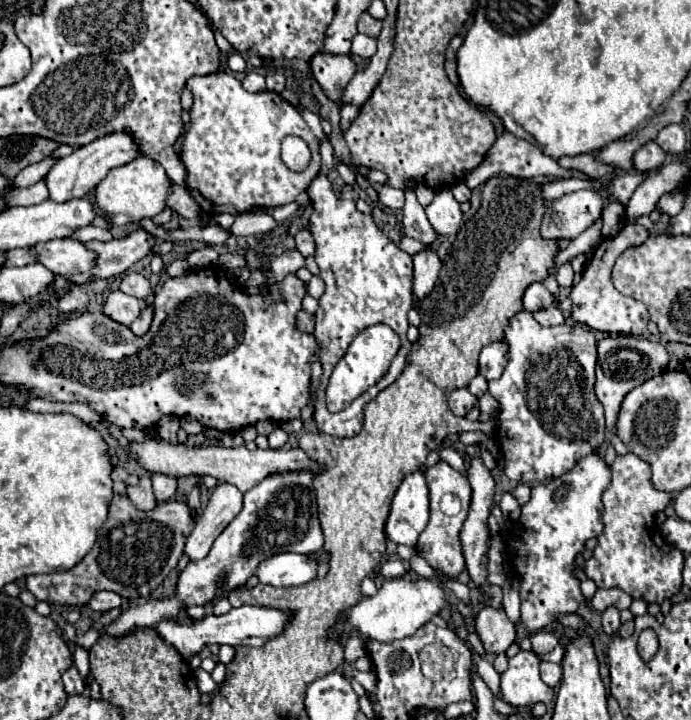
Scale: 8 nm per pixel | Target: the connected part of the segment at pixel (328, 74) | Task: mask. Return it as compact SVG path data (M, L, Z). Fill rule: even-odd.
M318 53L310 65L312 65L312 75L326 93L326 97L336 105L340 105L342 93L356 71L350 55L344 55L344 59L332 59L332 55Z

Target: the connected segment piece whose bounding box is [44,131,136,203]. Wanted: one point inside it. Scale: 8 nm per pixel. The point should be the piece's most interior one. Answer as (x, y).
(75, 176)

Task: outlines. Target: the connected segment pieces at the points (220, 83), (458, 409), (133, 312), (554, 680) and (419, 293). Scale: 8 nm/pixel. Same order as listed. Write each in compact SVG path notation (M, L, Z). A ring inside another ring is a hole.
M224 71L192 77L188 79L186 85L194 95L194 103L190 109L190 127L182 135L180 159L186 167L186 189L204 213L240 215L248 213L254 207L266 207L266 209L280 207L292 203L302 191L308 189L310 181L320 171L320 153L318 153L320 141L316 141L308 123L302 119L296 107L292 107L286 99L282 99L274 91L260 91L260 93L246 91L234 75L228 75ZM288 135L302 137L306 145L312 149L312 161L304 171L292 171L280 159L280 143Z
M454 389L448 397L448 405L454 415L466 415L474 403L476 403L476 397L468 389Z
M112 291L102 307L102 311L116 323L122 323L122 325L130 325L134 319L140 317L142 313L142 301L138 301L136 297L130 297L122 291Z
M542 661L542 663L540 663L540 675L542 675L542 681L544 681L548 687L556 687L556 685L560 683L562 669L560 669L560 665L556 665L556 663L546 663L546 661Z
M426 247L422 253L414 255L414 301L422 301L432 289L440 273L440 259L432 247Z

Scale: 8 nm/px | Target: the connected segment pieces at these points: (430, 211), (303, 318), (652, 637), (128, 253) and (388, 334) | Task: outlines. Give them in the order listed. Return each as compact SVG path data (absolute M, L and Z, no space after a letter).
M450 189L436 191L434 201L426 207L426 215L438 235L456 235L462 225L462 211Z
M300 311L296 315L296 321L298 321L298 329L300 331L304 331L304 333L312 333L314 331L314 315Z
M644 629L638 637L638 651L644 659L650 659L656 653L658 647L658 637L654 633L654 629Z
M138 229L120 239L112 239L110 243L100 243L100 241L84 243L86 249L94 253L94 261L96 261L96 265L88 271L90 281L122 275L128 267L132 267L136 261L148 255L152 247L152 239L154 233L146 229Z
M382 323L370 325L362 333L358 333L354 337L354 341L350 343L348 353L340 359L340 363L336 365L336 371L330 375L330 383L328 383L328 409L330 411L342 411L356 397L360 397L372 385L376 385L388 373L388 367L390 367L392 359L396 357L398 349L400 349L400 337L388 325L382 325Z

